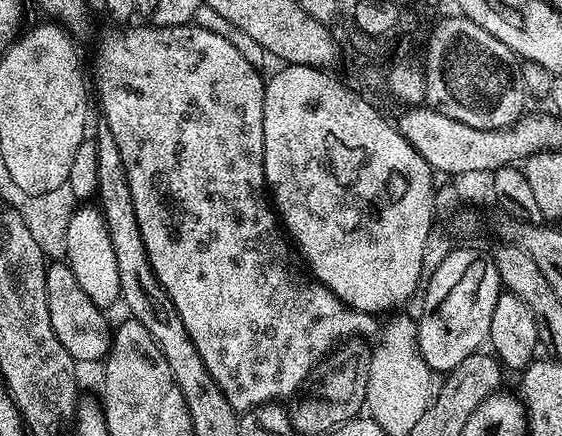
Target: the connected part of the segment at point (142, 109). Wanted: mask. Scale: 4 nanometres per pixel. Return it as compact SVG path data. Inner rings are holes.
M200 22L161 28L132 27L116 30L120 32L112 32L101 38L100 45L96 48L94 92L95 95L96 92L100 95L100 106L104 110L103 123L110 134L114 134L114 142L118 142L118 150L122 153L122 166L126 166L130 198L134 200L134 214L138 218L138 230L142 230L142 242L146 246L150 266L158 282L166 290L170 302L174 302L174 310L178 310L178 318L182 318L182 326L186 326L186 334L190 334L210 378L214 378L222 394L226 394L226 402L230 402L237 413L243 414L250 408L259 408L269 402L287 401L287 396L295 397L307 385L317 364L333 348L343 344L345 340L369 338L372 335L375 337L381 331L381 321L376 321L379 319L371 312L356 312L346 306L326 285L296 269L296 264L292 261L293 249L290 247L289 237L276 215L264 183L262 118L266 80L263 75L260 77L259 70L240 53L239 46L231 44L222 33L215 32L212 28L203 28Z

